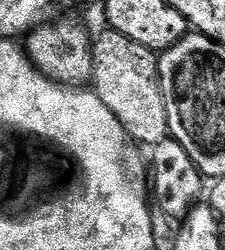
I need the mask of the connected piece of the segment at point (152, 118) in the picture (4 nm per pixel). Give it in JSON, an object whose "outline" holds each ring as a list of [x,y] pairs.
{"outline":[[[105,30],[93,41],[93,78],[92,87],[97,97],[119,118],[130,137],[146,136],[150,142],[166,139],[169,136],[167,106],[161,93],[159,56],[139,42],[131,42],[127,34]]]}

